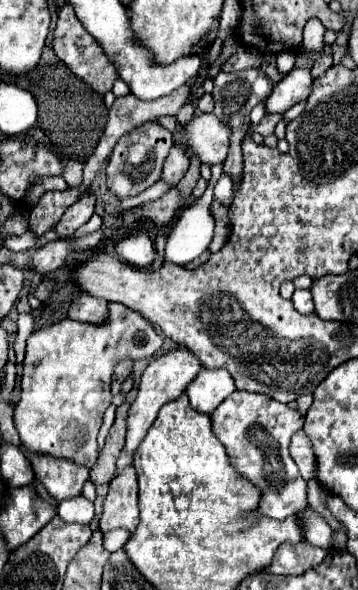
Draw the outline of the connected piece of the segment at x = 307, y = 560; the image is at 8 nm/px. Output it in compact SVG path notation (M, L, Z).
M298 542L298 544L282 544L274 558L272 564L264 568L264 572L270 574L300 574L306 572L308 568L320 564L320 560L324 560L326 550L312 546L308 542Z

